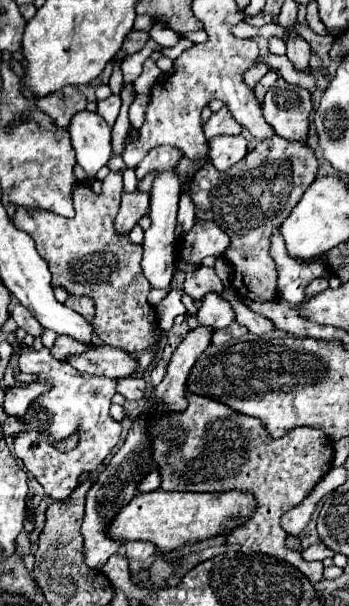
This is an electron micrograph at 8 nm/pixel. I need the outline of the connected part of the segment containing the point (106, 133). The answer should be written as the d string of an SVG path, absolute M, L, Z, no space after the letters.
M81 110L73 114L69 122L69 136L77 154L77 164L93 180L99 168L111 158L111 128L97 112Z

